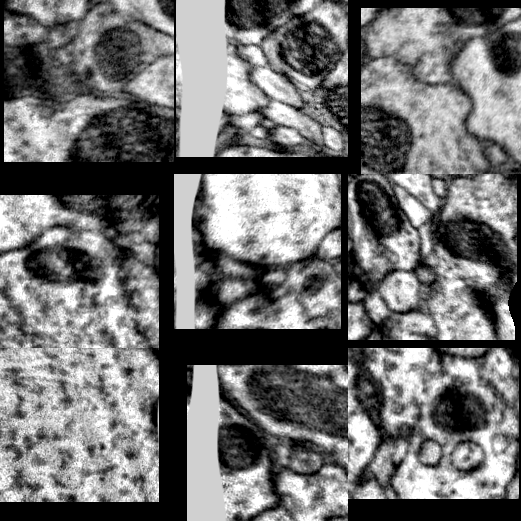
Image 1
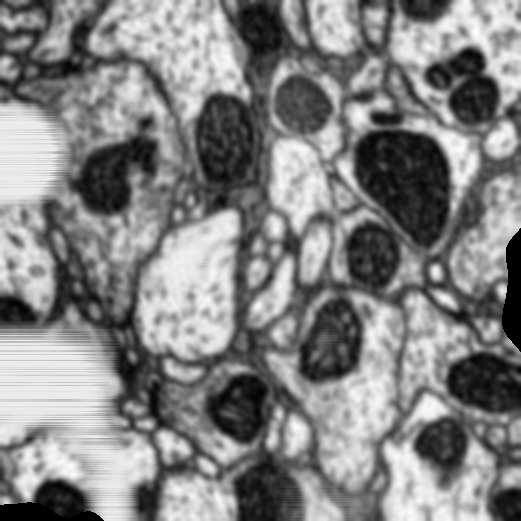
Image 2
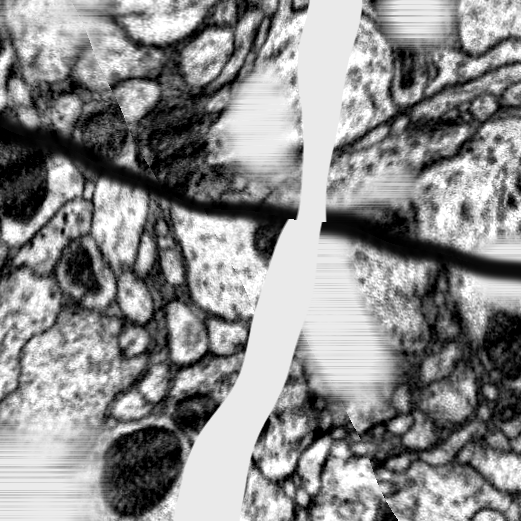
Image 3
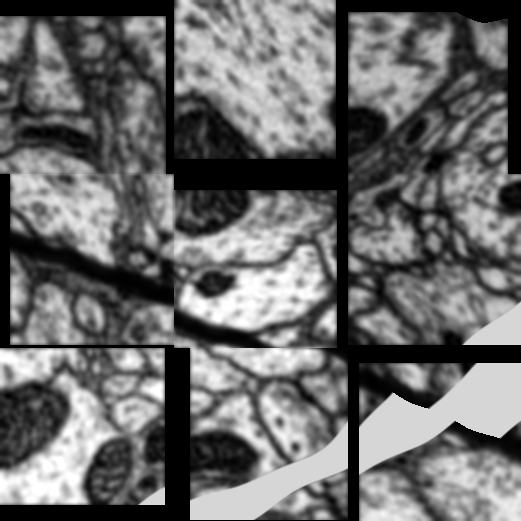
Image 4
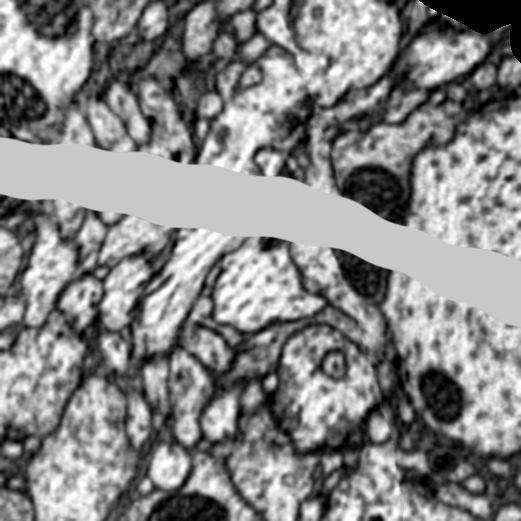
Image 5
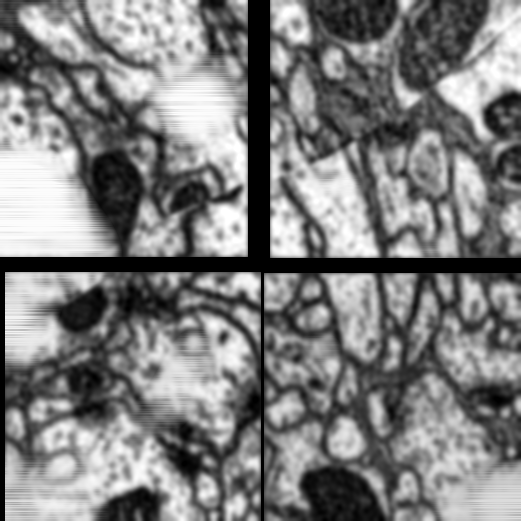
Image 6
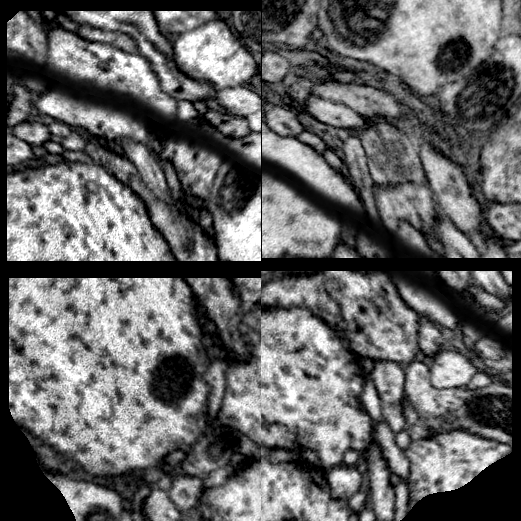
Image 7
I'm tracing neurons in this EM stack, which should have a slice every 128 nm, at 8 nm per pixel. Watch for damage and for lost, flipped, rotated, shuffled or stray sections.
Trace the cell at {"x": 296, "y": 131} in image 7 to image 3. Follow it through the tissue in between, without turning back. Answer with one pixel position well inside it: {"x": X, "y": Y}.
{"x": 245, "y": 32}

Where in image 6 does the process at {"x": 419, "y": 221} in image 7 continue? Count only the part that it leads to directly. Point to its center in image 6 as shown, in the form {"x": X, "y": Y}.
{"x": 399, "y": 211}

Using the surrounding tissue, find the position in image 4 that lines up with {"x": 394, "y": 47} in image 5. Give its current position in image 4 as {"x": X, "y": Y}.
{"x": 49, "y": 144}

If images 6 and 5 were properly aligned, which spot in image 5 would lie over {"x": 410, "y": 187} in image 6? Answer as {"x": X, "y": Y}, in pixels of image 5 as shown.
{"x": 126, "y": 235}

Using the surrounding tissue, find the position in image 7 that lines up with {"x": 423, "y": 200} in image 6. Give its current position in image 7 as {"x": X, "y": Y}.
{"x": 394, "y": 165}

